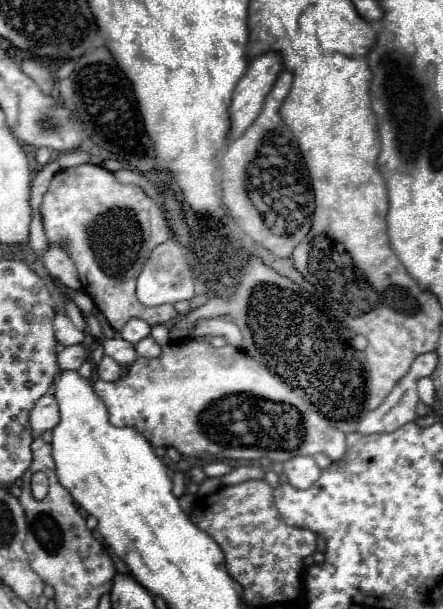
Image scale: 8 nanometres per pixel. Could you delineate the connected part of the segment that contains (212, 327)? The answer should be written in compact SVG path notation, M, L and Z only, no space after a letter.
M223 318L199 320L199 324L195 324L195 328L191 328L191 338L199 338L199 336L221 336L231 346L243 348L243 336L231 320L223 320Z

